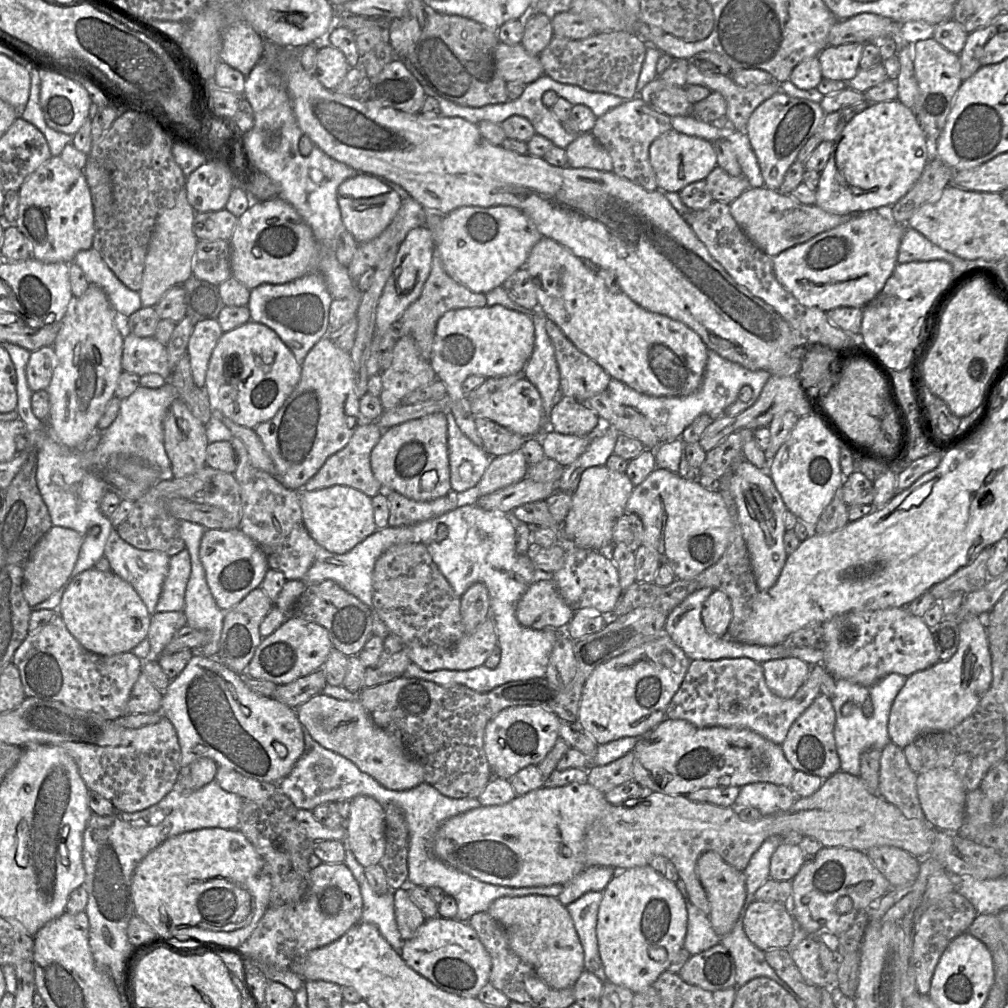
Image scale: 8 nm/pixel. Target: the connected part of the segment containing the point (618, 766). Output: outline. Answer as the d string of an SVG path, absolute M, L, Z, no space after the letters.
M633 751L603 766L592 765L588 771L588 784L606 794L611 789L633 780Z

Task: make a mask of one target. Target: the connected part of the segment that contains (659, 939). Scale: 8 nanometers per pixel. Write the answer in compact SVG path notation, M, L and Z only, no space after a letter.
M650 865L619 871L603 890L597 914L596 936L606 981L638 993L652 986L667 971L674 957L683 948L687 932L687 909L674 882L661 876Z

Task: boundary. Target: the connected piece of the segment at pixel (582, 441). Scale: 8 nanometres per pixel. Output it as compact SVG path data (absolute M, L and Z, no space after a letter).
M550 428L539 436L545 456L556 460L564 467L584 453L593 438L593 435L562 434Z

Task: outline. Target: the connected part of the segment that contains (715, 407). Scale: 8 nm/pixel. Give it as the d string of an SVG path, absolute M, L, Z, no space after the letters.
M708 349L705 373L700 388L694 393L683 397L654 397L636 391L618 379L611 378L607 390L616 402L634 407L640 411L651 423L653 431L661 443L670 442L681 437L681 434L698 416L709 415L717 419L724 415L727 407L738 400L738 392L744 385L753 389L753 394L748 402L748 408L758 399L763 387L771 374L766 370L749 370L731 362L715 351Z

